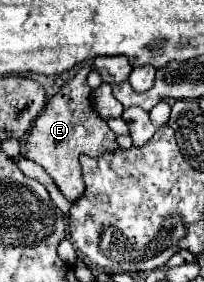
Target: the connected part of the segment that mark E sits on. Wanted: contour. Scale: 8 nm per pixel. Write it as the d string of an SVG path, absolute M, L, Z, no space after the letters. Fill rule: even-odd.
M83 67L57 95L49 99L45 111L35 119L33 127L29 129L23 147L23 155L47 171L47 175L55 181L67 201L77 201L85 189L79 155L85 153L89 157L99 157L107 151L119 149L117 135L109 129L107 121L103 121L91 105L91 89L85 81L91 69L93 67Z

